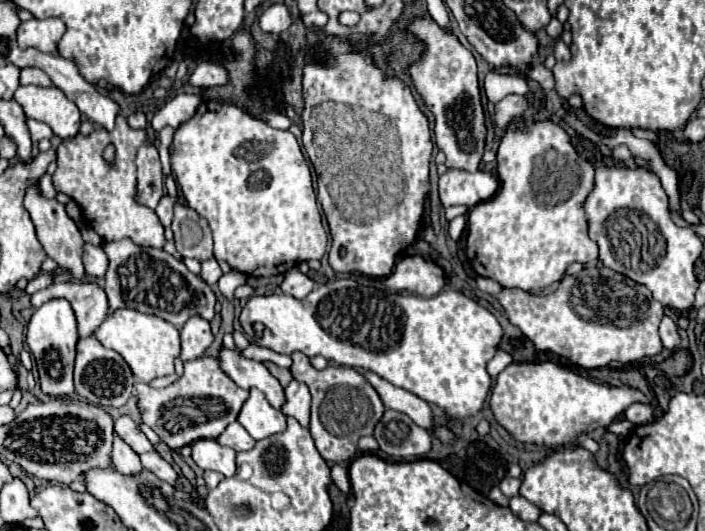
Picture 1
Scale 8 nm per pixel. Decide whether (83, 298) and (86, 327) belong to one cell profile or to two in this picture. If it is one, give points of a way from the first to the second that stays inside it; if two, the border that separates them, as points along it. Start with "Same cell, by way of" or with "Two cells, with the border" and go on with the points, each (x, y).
Same cell, by way of (85, 324)

